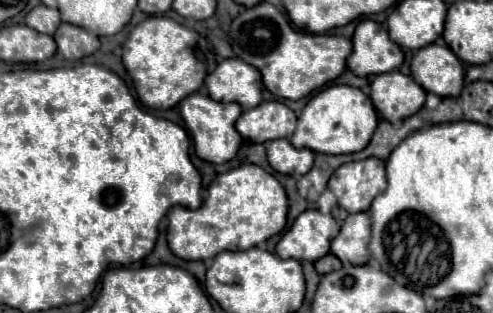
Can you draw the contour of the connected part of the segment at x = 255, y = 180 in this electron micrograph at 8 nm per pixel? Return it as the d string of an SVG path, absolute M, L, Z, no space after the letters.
M242 164L224 174L218 174L208 188L201 185L200 179L200 198L202 204L196 210L186 206L172 206L172 210L168 212L168 246L182 260L206 260L214 258L218 252L224 250L248 250L252 246L258 246L260 242L266 242L270 236L282 232L282 228L286 226L288 198L282 184L272 174L254 164Z

